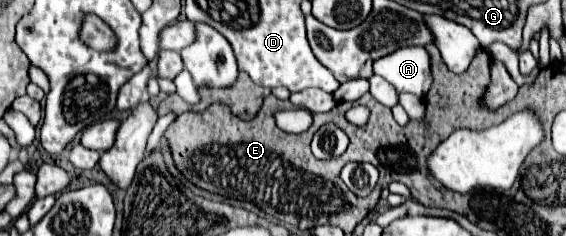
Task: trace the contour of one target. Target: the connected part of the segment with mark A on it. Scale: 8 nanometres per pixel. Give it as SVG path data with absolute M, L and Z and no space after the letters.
M422 46L398 48L374 60L374 74L388 80L398 92L410 92L418 98L422 98L432 84L430 56Z

